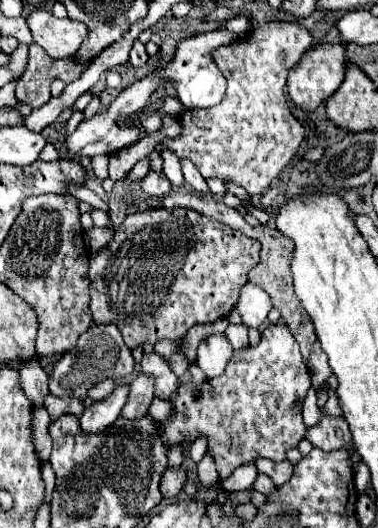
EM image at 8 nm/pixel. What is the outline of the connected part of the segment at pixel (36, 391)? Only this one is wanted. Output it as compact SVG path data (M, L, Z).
M39 359L22 361L19 368L21 389L27 395L27 399L31 399L31 403L35 407L41 407L45 397L49 395L48 374L41 366Z

